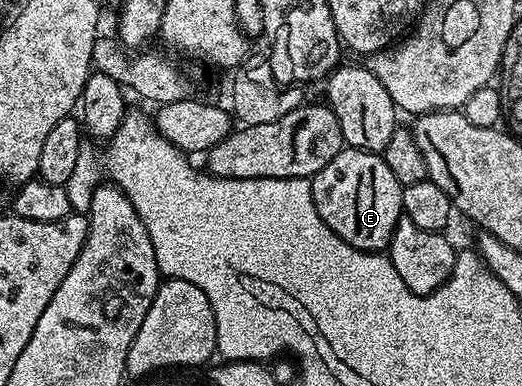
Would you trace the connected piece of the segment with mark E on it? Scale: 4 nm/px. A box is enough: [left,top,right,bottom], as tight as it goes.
[310,146,404,253]

